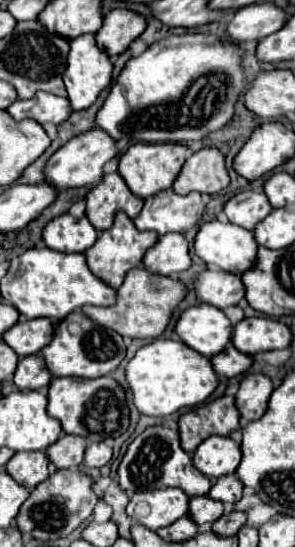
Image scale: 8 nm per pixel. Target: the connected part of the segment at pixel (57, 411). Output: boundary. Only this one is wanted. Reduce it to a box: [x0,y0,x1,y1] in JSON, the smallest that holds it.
[48,377,128,441]

